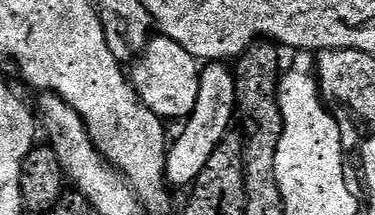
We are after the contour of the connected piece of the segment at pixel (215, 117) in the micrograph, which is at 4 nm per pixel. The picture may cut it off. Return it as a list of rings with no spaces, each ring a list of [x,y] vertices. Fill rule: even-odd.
[[[209,61],[202,68],[199,79],[198,101],[194,111],[185,120],[184,129],[171,142],[167,153],[165,180],[173,187],[189,188],[210,161],[210,155],[231,130],[232,119],[238,111],[236,79],[233,70],[225,63]]]

